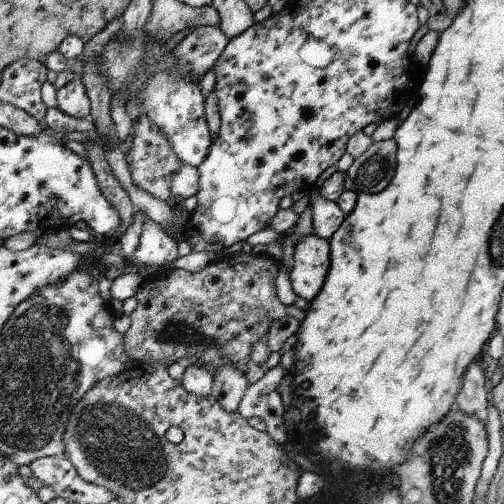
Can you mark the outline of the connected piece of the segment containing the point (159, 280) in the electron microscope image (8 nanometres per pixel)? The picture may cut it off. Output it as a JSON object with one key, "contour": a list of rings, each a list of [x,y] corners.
{"contour":[[[238,252],[228,260],[213,260],[196,273],[172,268],[144,277],[135,296],[137,307],[129,314],[131,325],[124,333],[124,350],[135,361],[164,361],[169,366],[177,360],[181,364],[201,364],[213,372],[230,363],[245,374],[252,344],[264,339],[274,322],[287,315],[275,287],[279,262],[274,257]]]}

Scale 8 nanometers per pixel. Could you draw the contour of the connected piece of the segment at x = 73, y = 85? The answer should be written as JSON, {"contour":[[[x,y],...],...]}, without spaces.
{"contour":[[[80,76],[57,89],[56,98],[56,107],[68,116],[82,120],[91,114],[91,102]]]}

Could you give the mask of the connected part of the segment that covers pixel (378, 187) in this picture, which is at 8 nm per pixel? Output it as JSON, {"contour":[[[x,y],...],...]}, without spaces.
{"contour":[[[394,139],[373,142],[364,154],[353,160],[347,170],[354,191],[374,194],[383,191],[394,176],[397,144]]]}

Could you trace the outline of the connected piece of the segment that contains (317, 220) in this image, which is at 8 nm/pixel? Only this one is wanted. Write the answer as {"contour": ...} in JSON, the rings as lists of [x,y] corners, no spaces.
{"contour":[[[319,188],[314,191],[317,193],[310,199],[313,234],[330,240],[331,236],[342,226],[346,214],[336,201],[326,200]]]}

